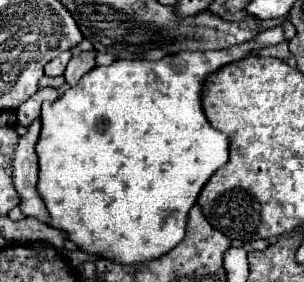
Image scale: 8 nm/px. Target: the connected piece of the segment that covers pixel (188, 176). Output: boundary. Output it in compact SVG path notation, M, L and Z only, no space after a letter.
M273 26L269 30L263 30L255 40L247 44L239 44L227 50L219 52L183 52L183 54L171 54L165 56L163 60L117 60L111 66L97 66L91 72L87 72L73 88L69 88L63 96L59 96L57 102L43 102L41 110L41 134L37 140L37 156L39 156L39 182L37 182L37 192L45 202L45 208L49 212L49 226L61 230L67 234L71 242L75 242L83 252L95 254L119 264L137 264L137 262L149 262L155 260L167 250L175 248L183 236L185 236L185 222L191 206L197 202L197 196L205 182L211 178L215 170L227 164L229 160L229 138L223 132L217 132L205 118L203 108L201 108L201 88L203 88L203 78L207 74L213 74L217 68L231 64L235 60L241 60L255 50L275 46L285 40L283 28Z

